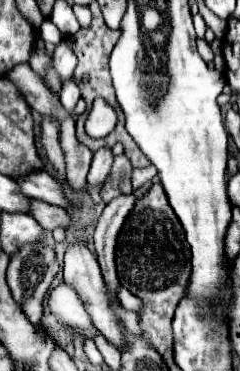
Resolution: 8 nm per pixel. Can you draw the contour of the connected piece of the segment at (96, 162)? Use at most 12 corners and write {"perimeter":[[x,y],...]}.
{"perimeter":[[111,149],[93,155],[87,181],[91,187],[103,187],[111,173]]}

